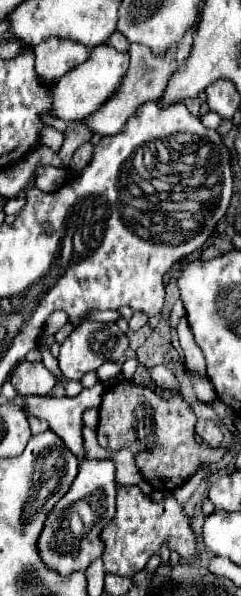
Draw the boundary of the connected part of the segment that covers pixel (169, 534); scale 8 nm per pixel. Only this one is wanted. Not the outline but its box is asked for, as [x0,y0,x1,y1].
[101,486,197,576]

